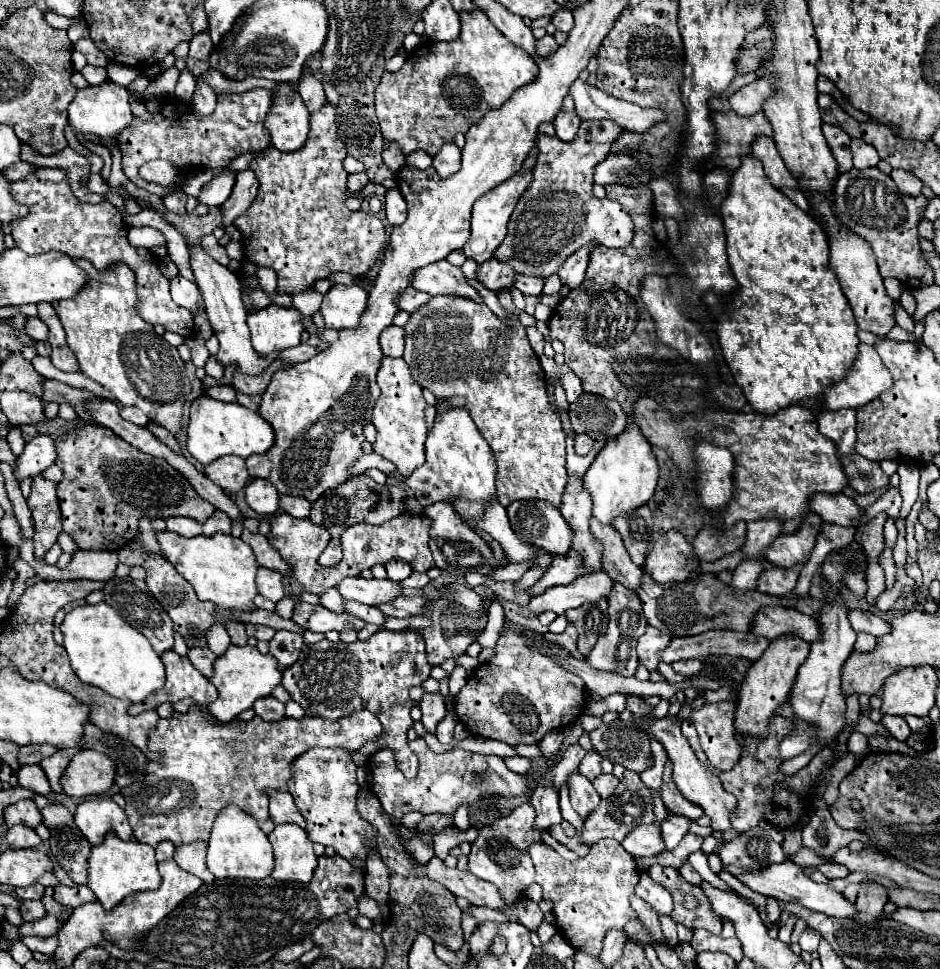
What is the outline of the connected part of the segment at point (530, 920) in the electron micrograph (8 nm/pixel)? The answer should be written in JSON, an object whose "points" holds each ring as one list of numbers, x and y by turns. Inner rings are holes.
{"points":[[529,898,521,900,521,904,517,904,517,908,509,908,509,914,515,916,515,918,517,918,523,926,527,926,529,930,537,930,537,926,539,926,541,920,543,920,541,908,539,908,533,900,529,900]]}

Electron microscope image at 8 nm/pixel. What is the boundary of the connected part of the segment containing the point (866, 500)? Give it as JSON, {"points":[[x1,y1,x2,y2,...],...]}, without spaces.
{"points":[[888,485,868,494,858,494,856,497,853,498,853,500,859,508,865,509,867,506,873,504,877,499,879,499,881,495,889,489,889,487,890,486]]}

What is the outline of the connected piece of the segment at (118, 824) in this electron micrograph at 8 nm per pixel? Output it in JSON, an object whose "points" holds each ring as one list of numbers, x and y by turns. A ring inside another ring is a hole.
{"points":[[85,800,75,810,75,824,81,834,93,844,101,844,109,830,115,830,121,840,131,838,131,826,125,812,113,800]]}

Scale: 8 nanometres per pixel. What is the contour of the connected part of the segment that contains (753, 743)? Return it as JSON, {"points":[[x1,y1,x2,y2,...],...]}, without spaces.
{"points":[[775,716,769,720,769,732,765,738,757,740,757,738,749,738,749,736,747,738,737,736,739,744,741,744,741,760,733,770,719,772,708,763,707,756,701,748,698,733,693,728,693,722,683,720,681,730,687,736,687,740,689,740,689,744,695,750,699,760,707,764,709,770,713,770,721,778,723,788,737,798,737,808,731,814,731,826,737,832,745,832,749,828,755,828,761,820,767,820,769,824,773,824,777,828,793,826,793,824,797,824,803,808,809,808,807,800,803,800,799,794,793,794,789,790,789,786,785,782,785,774,781,774,781,770,779,770,783,764,783,758,779,756,779,744,785,736,789,736,793,732,791,728,793,728,793,722,789,718]]}

